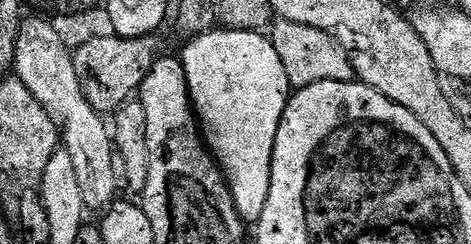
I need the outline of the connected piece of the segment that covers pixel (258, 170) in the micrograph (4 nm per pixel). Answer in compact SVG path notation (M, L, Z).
M233 28L204 32L191 37L182 53L188 93L208 151L216 159L224 181L228 183L234 206L245 225L260 223L262 210L266 210L266 198L270 196L270 174L272 173L272 151L282 114L294 89L286 76L285 67L278 58L269 37L258 32L239 32Z

